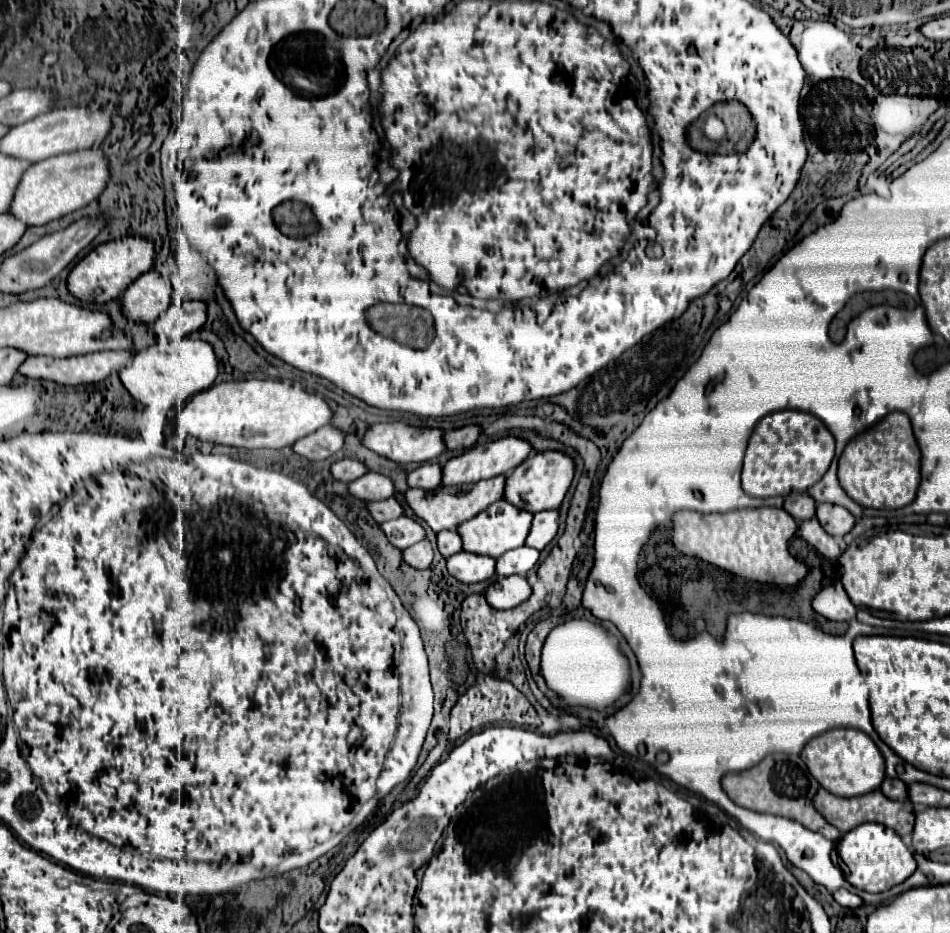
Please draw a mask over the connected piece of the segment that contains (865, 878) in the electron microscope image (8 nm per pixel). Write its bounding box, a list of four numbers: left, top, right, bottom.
[836,823,916,893]

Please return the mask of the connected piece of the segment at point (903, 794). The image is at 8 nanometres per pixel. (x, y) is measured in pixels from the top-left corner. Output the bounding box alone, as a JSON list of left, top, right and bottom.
[880,779,908,801]

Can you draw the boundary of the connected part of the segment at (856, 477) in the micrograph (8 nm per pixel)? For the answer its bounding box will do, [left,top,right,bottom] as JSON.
[840,413,920,509]

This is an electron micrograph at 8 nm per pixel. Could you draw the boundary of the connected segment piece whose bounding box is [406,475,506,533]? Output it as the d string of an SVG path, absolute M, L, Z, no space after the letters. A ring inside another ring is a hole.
M496 475L492 479L484 479L484 481L478 481L478 483L472 483L472 485L462 485L462 487L460 485L456 485L456 487L436 487L432 491L410 489L410 491L406 491L406 503L436 533L444 531L444 529L458 529L458 525L462 521L472 519L474 515L478 515L480 511L484 511L486 507L490 507L492 503L502 499L504 497L504 483L506 483L506 475Z

